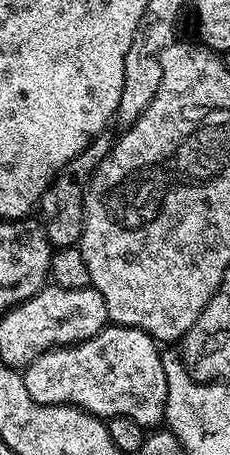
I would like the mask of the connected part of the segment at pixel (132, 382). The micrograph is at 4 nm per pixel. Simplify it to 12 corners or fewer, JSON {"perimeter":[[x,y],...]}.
{"perimeter":[[110,324],[24,367],[39,404],[166,421],[157,339]]}

